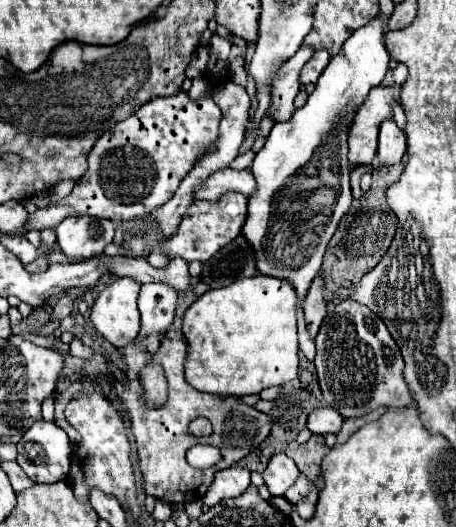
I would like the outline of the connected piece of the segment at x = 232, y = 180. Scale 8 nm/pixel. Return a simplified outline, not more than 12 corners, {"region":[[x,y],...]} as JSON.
{"region":[[224,168],[194,192],[200,200],[220,200],[228,190],[246,198],[256,190],[250,170]]}

